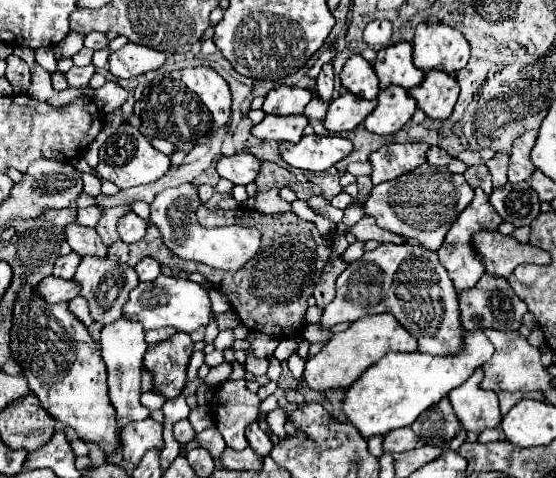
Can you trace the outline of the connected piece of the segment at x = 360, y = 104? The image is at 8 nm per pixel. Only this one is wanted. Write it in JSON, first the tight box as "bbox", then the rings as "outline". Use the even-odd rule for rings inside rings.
{"bbox":[324,92,376,132],"outline":[[[344,92],[338,98],[330,100],[328,114],[324,118],[324,126],[330,132],[352,130],[358,124],[362,124],[374,108],[376,108],[376,100],[366,100],[366,98],[350,94],[350,92]]]}

